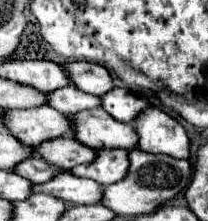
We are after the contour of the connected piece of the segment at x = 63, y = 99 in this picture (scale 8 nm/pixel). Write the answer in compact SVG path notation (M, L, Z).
M64 86L50 92L46 104L62 114L72 114L86 108L98 108L98 96L86 96L84 92L78 92L76 88Z

